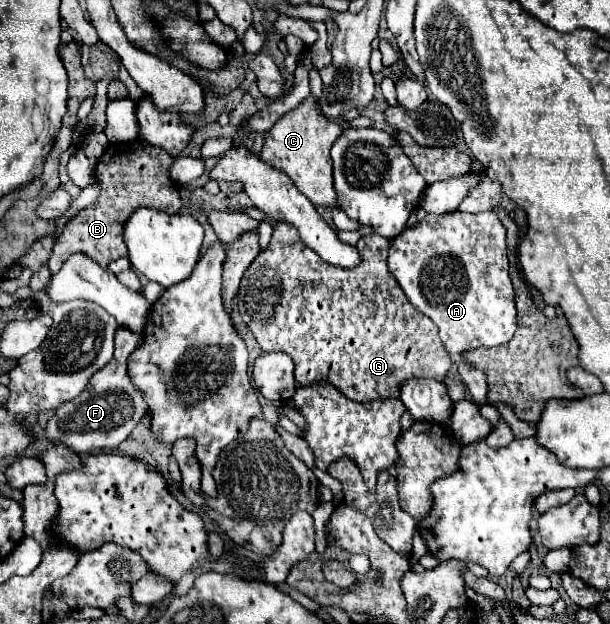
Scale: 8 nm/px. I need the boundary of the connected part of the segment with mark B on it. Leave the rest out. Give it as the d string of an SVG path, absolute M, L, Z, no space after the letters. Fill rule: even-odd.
M142 139L130 143L112 143L96 165L96 179L102 187L102 193L92 207L80 211L64 227L54 243L54 253L48 263L50 271L56 273L62 263L76 251L88 253L102 267L108 267L110 261L128 255L128 247L124 243L124 223L132 215L132 211L140 207L164 211L168 215L178 213L182 207L182 199L176 183L170 181L170 177L166 175L166 167L170 165L170 161L172 157L166 151L162 151L160 147L152 147Z

